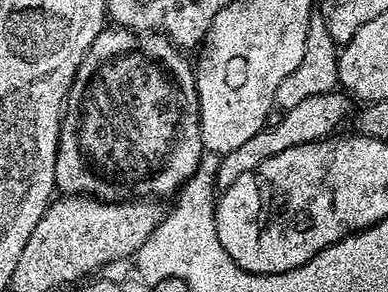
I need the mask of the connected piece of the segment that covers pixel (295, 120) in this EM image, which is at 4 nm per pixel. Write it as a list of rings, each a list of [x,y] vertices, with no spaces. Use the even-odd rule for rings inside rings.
[[[335,90],[324,94],[312,94],[312,98],[304,98],[304,102],[300,102],[299,105],[285,109],[278,121],[275,119],[269,126],[261,128],[259,132],[252,134],[252,138],[248,138],[248,142],[236,146],[236,150],[225,153],[218,160],[217,183],[222,188],[227,188],[232,186],[232,182],[236,182],[236,178],[240,178],[240,174],[256,170],[260,162],[280,154],[280,150],[327,139],[335,131],[333,128],[349,114],[350,103],[351,97],[345,91]]]

